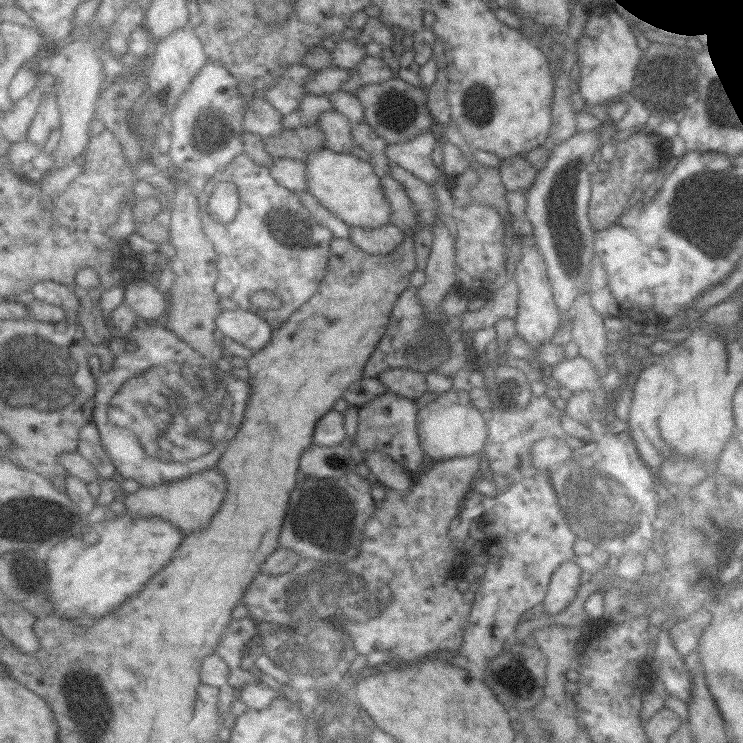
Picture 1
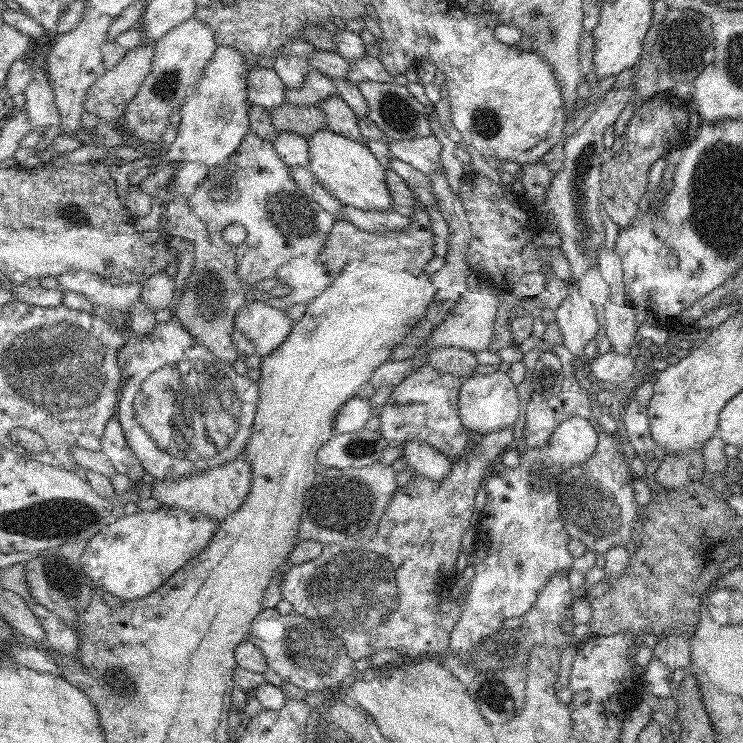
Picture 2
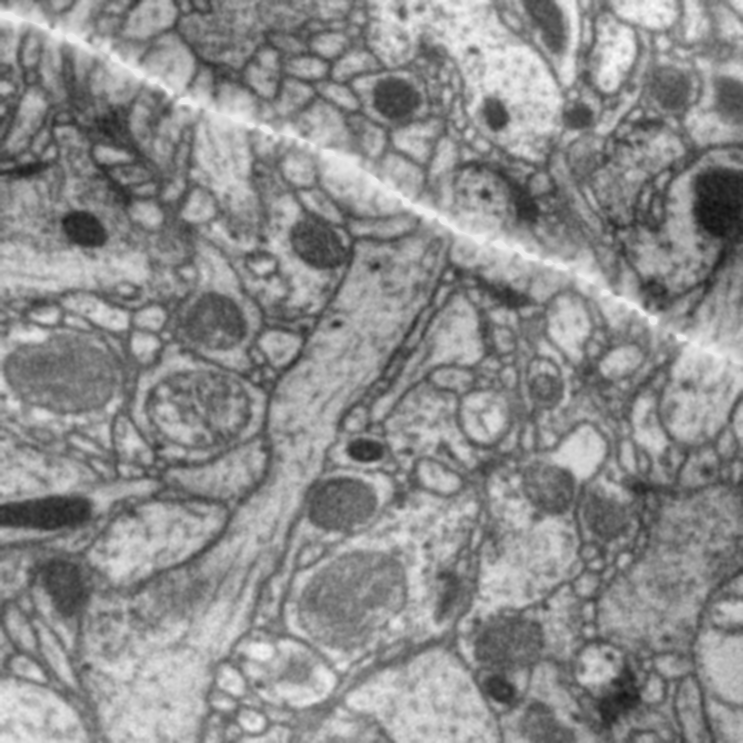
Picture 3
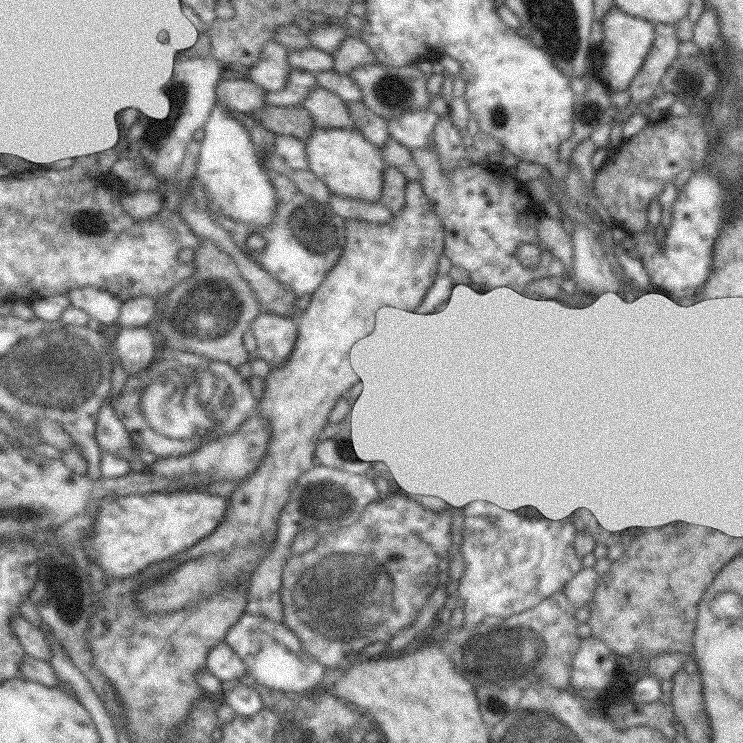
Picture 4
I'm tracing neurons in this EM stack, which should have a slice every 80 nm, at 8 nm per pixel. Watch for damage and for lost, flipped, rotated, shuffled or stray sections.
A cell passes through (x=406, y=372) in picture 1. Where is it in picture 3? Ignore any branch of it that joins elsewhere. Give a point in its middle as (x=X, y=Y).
(x=453, y=378)

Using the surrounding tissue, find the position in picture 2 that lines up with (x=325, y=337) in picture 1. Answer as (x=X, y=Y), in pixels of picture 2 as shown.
(x=348, y=323)

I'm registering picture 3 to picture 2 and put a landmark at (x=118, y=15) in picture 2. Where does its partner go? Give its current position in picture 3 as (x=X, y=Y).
(x=110, y=0)

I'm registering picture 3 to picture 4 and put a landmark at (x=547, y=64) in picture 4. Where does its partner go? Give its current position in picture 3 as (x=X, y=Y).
(x=543, y=70)

